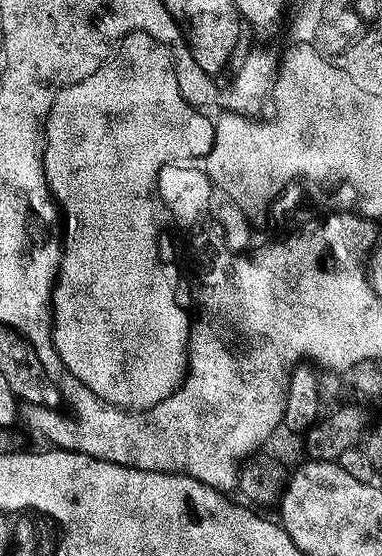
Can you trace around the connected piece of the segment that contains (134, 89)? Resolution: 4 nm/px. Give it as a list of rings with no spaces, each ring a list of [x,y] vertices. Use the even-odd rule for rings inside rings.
[[[131,36],[133,40],[125,42],[125,48],[121,48],[121,56],[117,56],[117,60],[106,60],[103,70],[97,72],[97,76],[93,74],[93,80],[85,80],[85,84],[75,82],[77,89],[73,92],[56,94],[44,132],[43,155],[49,190],[60,211],[67,214],[62,266],[53,286],[51,301],[53,345],[57,356],[69,371],[70,377],[80,381],[100,401],[124,410],[142,412],[168,398],[169,388],[173,388],[173,384],[177,384],[177,376],[181,376],[181,360],[185,360],[185,316],[177,312],[177,304],[173,304],[173,292],[169,292],[169,280],[165,280],[165,272],[161,272],[161,268],[157,268],[157,260],[153,260],[153,192],[156,192],[157,168],[163,162],[176,156],[186,156],[189,149],[198,147],[199,142],[204,141],[209,133],[209,124],[205,124],[205,118],[193,116],[193,112],[181,104],[181,96],[177,96],[179,84],[173,84],[173,68],[169,68],[169,56],[165,56],[165,51],[157,48],[153,40],[145,40],[145,36]],[[65,312],[69,312],[70,320],[61,320]]]

